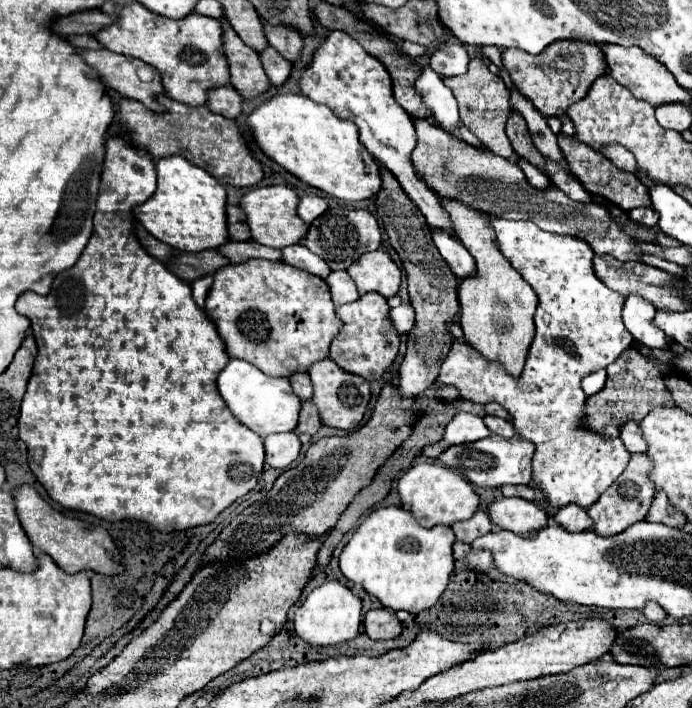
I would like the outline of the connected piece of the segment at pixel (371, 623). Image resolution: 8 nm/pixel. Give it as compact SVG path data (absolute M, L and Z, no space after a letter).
M382 607L382 609L372 609L366 613L364 629L366 629L368 637L374 641L394 639L402 633L402 623L396 619L394 611Z

